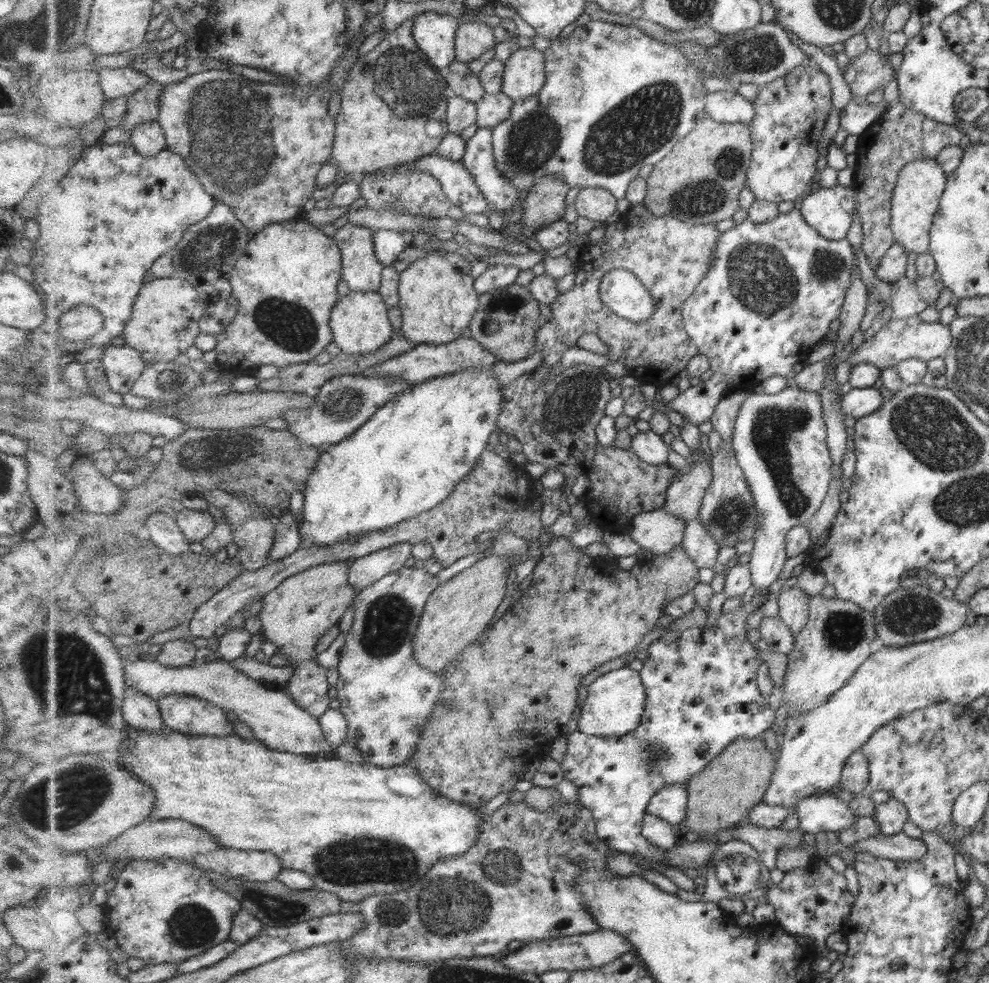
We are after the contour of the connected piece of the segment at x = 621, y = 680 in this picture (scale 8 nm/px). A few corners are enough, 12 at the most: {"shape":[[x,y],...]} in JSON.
{"shape":[[640,671],[600,675],[581,701],[578,729],[627,736],[647,710]]}

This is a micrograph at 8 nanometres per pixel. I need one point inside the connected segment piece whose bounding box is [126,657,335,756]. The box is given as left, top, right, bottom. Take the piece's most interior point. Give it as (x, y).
(273, 715)

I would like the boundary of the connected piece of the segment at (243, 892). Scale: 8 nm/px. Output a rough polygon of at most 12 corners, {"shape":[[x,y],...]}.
{"shape":[[203,870],[266,927],[339,913],[344,900],[277,879]]}

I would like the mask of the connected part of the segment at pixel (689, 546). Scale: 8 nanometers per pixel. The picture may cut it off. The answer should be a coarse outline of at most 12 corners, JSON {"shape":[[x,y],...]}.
{"shape":[[701,521],[681,544],[698,567],[718,563],[720,544]]}

